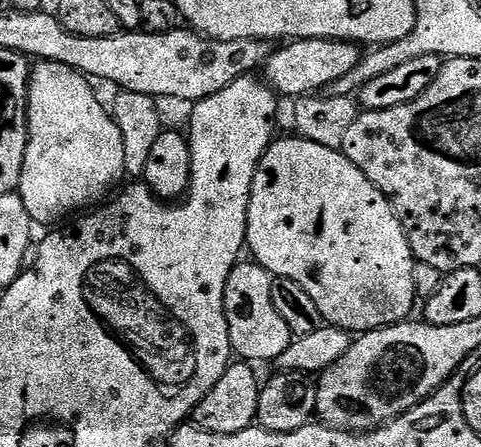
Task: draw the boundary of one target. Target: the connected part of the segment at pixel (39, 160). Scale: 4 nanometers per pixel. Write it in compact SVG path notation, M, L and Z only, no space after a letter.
M36 63L30 73L28 98L28 142L17 193L36 225L53 226L63 217L78 213L101 199L124 177L123 136L112 113L101 104L90 79L69 65Z

